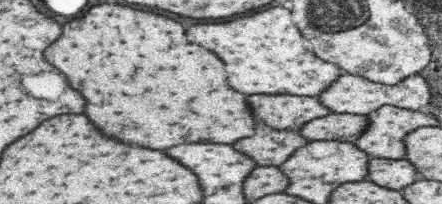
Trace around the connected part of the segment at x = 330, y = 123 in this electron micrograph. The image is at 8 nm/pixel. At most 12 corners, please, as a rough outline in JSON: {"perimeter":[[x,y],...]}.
{"perimeter":[[329,114],[301,128],[307,140],[355,142],[367,116]]}

